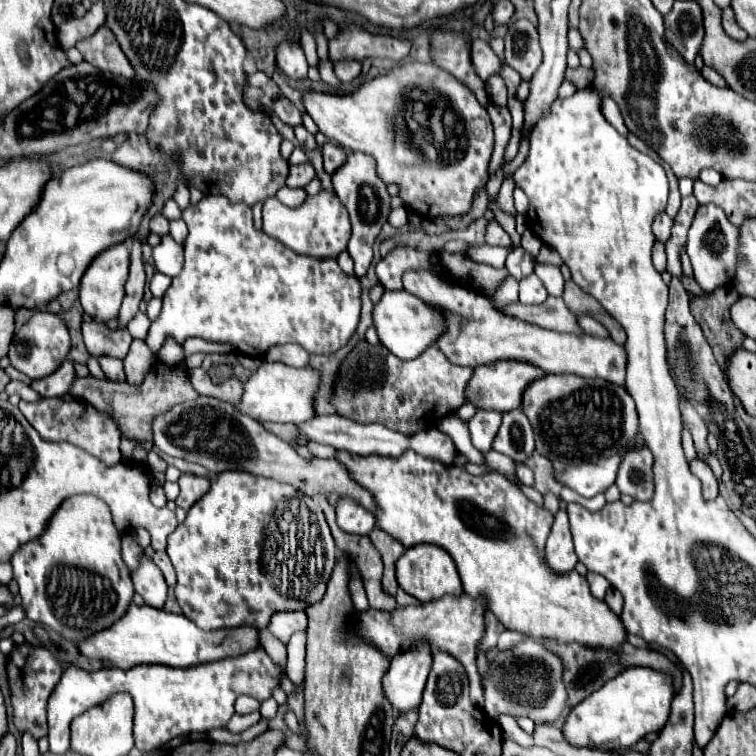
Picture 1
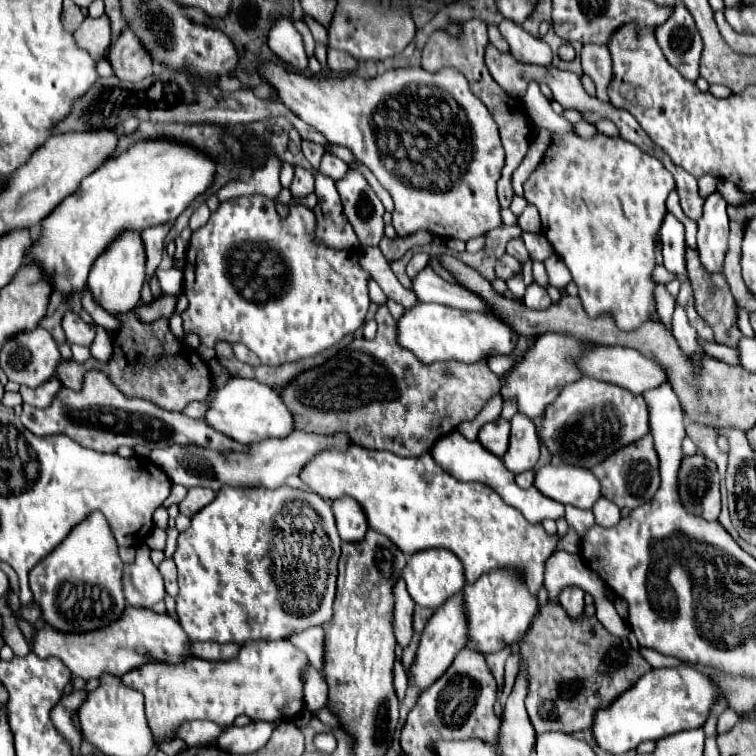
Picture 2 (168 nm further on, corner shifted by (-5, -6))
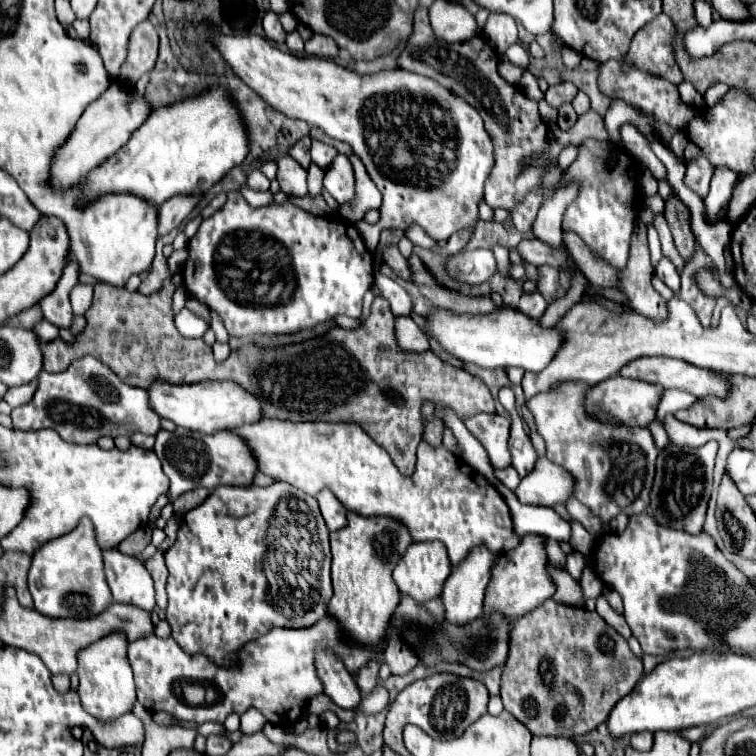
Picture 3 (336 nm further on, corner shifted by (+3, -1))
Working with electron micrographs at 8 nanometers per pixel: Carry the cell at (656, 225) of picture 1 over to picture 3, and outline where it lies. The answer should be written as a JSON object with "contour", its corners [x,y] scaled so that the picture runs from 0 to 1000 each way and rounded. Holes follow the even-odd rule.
{"contour":[[[877,339],[872,352],[869,352],[869,368],[874,368],[893,389],[898,386],[898,360],[882,339]]]}

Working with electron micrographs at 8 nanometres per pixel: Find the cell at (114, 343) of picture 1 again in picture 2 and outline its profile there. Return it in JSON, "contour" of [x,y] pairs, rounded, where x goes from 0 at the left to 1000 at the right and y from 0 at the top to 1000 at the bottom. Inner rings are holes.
{"contour":[[[89,411],[83,417],[83,438],[86,438],[86,446],[91,454],[102,454],[102,456],[112,456],[118,459],[126,448],[126,430],[120,427],[112,427],[102,414],[97,411]]]}

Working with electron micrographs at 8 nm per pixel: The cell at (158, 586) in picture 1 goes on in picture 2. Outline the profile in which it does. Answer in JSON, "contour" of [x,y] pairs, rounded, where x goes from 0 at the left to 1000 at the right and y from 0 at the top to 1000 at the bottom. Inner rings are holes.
{"contour":[[[194,721],[181,724],[179,742],[163,750],[163,784],[176,803],[202,803],[218,790],[216,763],[197,731]]]}

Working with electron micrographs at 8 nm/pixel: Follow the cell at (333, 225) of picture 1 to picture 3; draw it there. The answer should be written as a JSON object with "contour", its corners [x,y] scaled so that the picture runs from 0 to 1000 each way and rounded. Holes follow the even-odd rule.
{"contour":[[[411,217],[406,225],[406,243],[407,255],[414,259],[422,259],[425,251],[427,251],[427,233],[430,228],[419,220],[419,217]]]}

